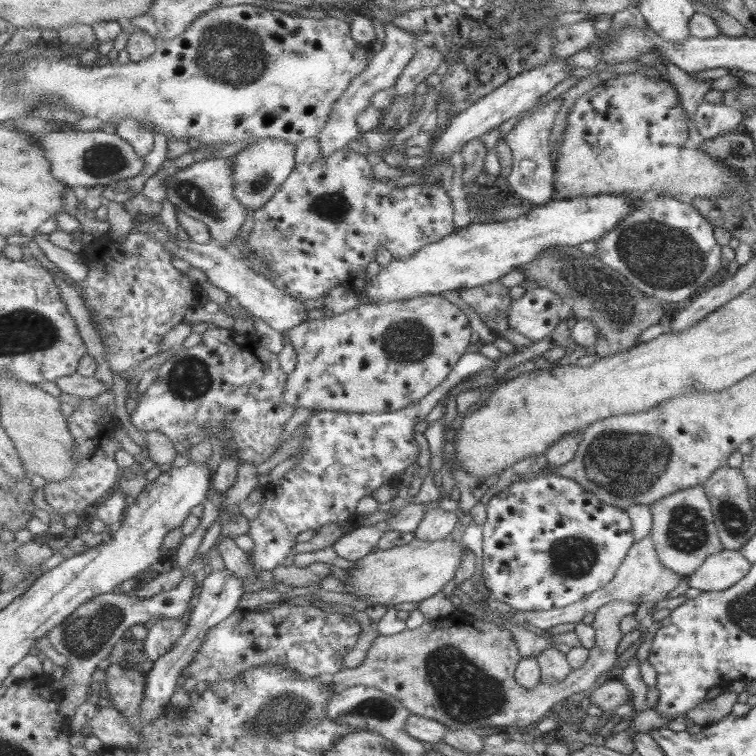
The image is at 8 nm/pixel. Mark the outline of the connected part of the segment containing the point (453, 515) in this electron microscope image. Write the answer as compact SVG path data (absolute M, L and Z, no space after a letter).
M440 507L430 508L414 533L421 540L443 540L449 538L451 532L457 528L457 522L459 514L456 511L449 512Z

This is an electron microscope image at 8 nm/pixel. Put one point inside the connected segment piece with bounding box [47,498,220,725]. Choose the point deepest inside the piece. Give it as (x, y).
(88, 636)

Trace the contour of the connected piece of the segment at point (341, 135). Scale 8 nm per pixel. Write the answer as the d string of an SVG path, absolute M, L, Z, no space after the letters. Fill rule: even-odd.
M383 24L383 26L386 37L382 49L374 54L373 59L367 65L367 70L358 74L351 81L349 88L334 104L329 120L318 136L322 148L321 157L319 157L321 159L329 158L338 150L345 149L351 140L355 140L359 133L362 133L357 126L357 116L369 108L371 96L378 90L390 90L391 87L394 87L396 80L404 73L408 62L411 62L419 48L424 46L422 39L418 38L418 34L414 34L410 30L399 28L395 24L389 24L389 26Z

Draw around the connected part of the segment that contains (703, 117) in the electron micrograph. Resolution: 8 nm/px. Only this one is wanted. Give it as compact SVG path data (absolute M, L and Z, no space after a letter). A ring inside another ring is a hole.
M702 100L692 114L695 128L705 140L713 139L728 131L740 128L742 113L730 105L709 104Z

